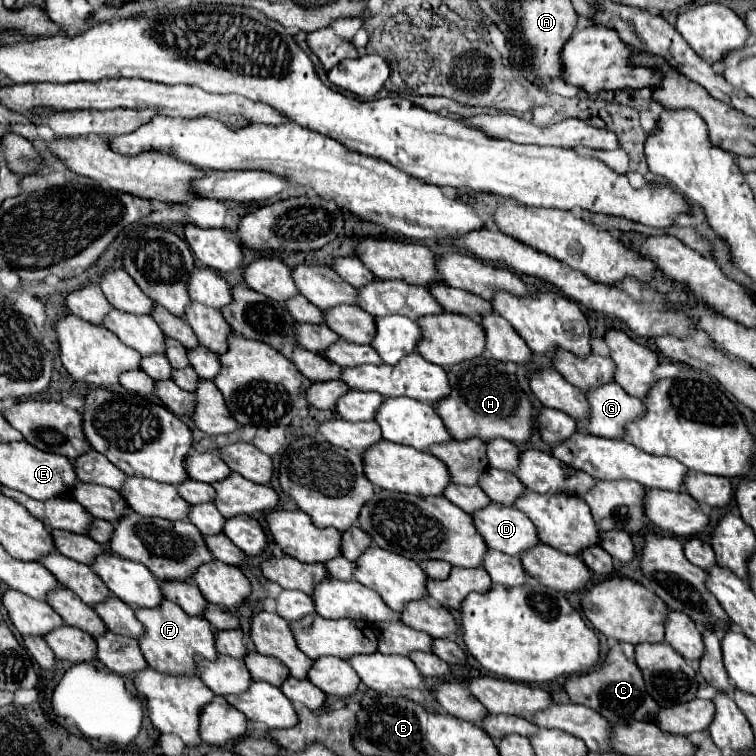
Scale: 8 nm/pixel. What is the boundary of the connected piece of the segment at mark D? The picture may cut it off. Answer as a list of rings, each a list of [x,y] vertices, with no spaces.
[[[491,502],[481,512],[475,512],[473,520],[487,546],[493,550],[521,556],[523,552],[541,544],[533,522],[513,506]]]

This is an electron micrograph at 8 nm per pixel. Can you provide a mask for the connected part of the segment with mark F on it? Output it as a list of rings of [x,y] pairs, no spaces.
[[[165,600],[161,608],[137,610],[137,618],[145,626],[145,634],[139,638],[139,644],[149,668],[171,676],[197,676],[199,670],[195,656],[217,660],[215,628],[203,616],[189,616],[181,606]]]

